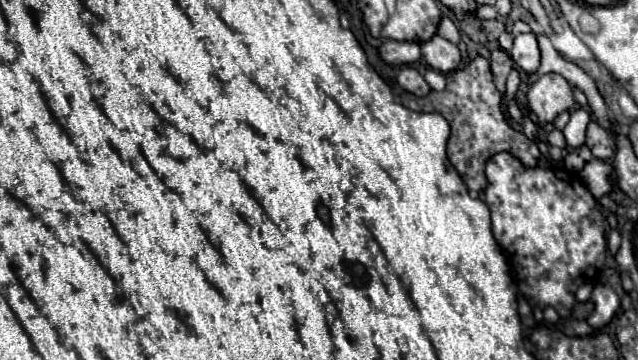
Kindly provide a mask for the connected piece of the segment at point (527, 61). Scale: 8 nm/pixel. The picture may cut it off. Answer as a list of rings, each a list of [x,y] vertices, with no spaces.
[[[522,33],[514,39],[514,47],[510,51],[512,61],[526,73],[536,73],[540,67],[540,49],[534,33]]]

